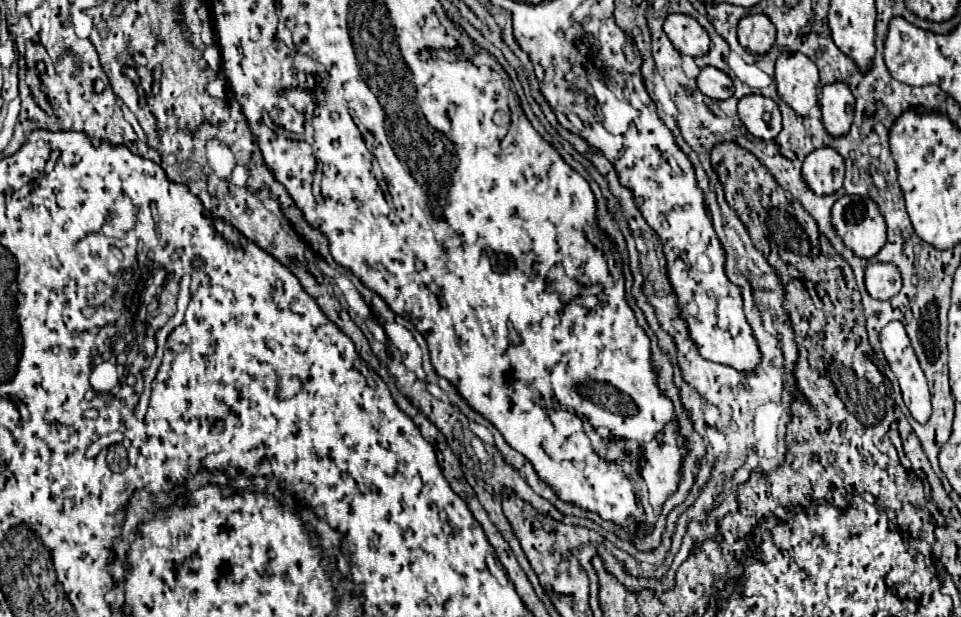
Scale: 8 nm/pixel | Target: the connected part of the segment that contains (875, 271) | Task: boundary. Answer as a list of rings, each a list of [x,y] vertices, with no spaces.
[[[872,261],[866,267],[866,289],[874,299],[890,299],[902,289],[902,275],[892,263]]]

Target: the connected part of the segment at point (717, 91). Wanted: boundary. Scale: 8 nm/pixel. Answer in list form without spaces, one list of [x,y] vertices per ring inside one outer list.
[[[704,67],[698,75],[698,89],[704,95],[720,101],[720,99],[728,99],[732,95],[734,83],[724,71],[720,71],[716,67]]]

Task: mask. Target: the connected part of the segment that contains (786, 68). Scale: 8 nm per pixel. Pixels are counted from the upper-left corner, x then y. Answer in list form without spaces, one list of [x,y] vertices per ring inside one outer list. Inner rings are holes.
[[[780,55],[776,61],[776,87],[778,95],[798,115],[808,115],[818,103],[818,69],[806,55]]]

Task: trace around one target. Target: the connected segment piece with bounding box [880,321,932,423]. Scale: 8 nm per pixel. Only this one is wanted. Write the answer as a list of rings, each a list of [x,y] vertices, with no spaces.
[[[900,321],[890,322],[880,332],[880,341],[886,361],[902,387],[902,397],[908,411],[916,421],[926,423],[928,415],[932,415],[930,391],[926,389],[922,367],[918,365],[904,325]]]

